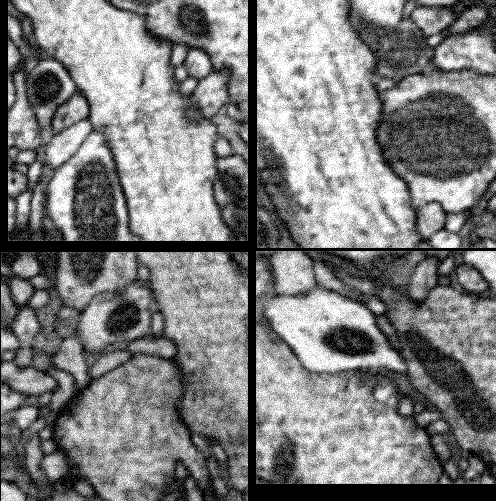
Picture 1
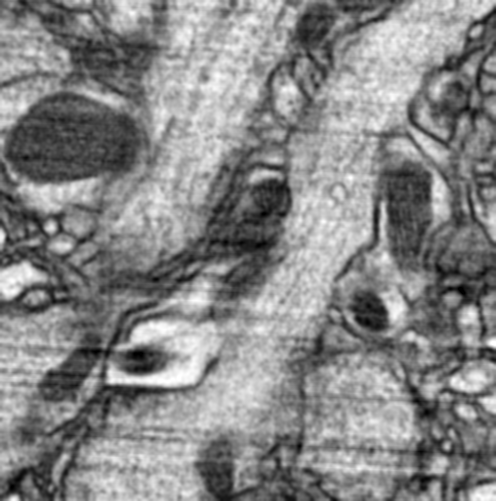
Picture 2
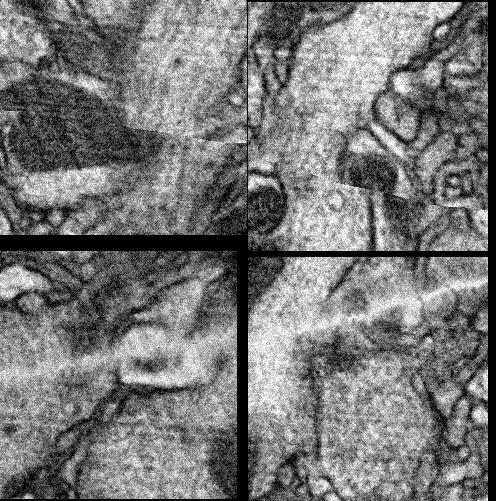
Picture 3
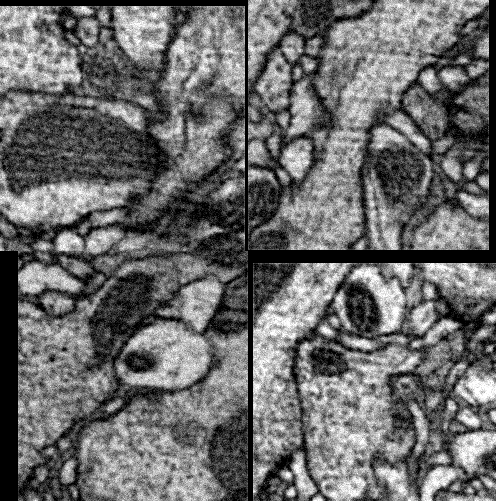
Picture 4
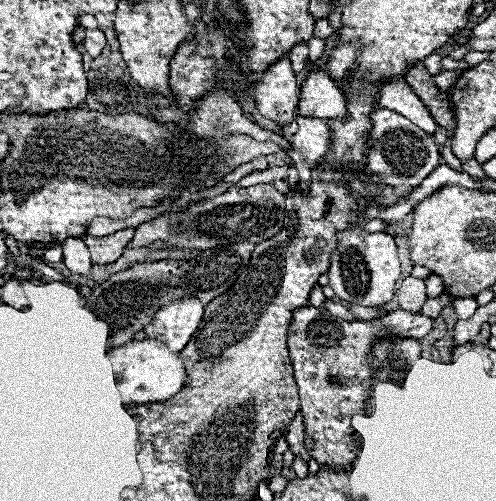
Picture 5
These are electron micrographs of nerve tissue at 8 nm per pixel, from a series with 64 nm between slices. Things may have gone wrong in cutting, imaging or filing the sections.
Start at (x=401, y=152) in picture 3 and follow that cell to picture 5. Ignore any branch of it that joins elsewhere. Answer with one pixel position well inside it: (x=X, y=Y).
(x=396, y=95)

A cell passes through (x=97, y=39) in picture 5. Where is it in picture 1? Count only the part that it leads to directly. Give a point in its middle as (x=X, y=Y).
(x=431, y=20)

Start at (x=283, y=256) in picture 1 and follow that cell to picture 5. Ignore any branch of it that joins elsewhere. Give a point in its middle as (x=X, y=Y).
(x=175, y=325)

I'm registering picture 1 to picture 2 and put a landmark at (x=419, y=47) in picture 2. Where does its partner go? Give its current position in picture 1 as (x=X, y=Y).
(x=84, y=37)

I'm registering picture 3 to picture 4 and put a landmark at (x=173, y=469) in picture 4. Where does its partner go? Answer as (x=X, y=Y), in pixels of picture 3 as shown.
(x=171, y=469)

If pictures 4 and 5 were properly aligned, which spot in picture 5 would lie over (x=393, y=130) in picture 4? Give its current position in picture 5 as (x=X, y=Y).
(x=401, y=116)

